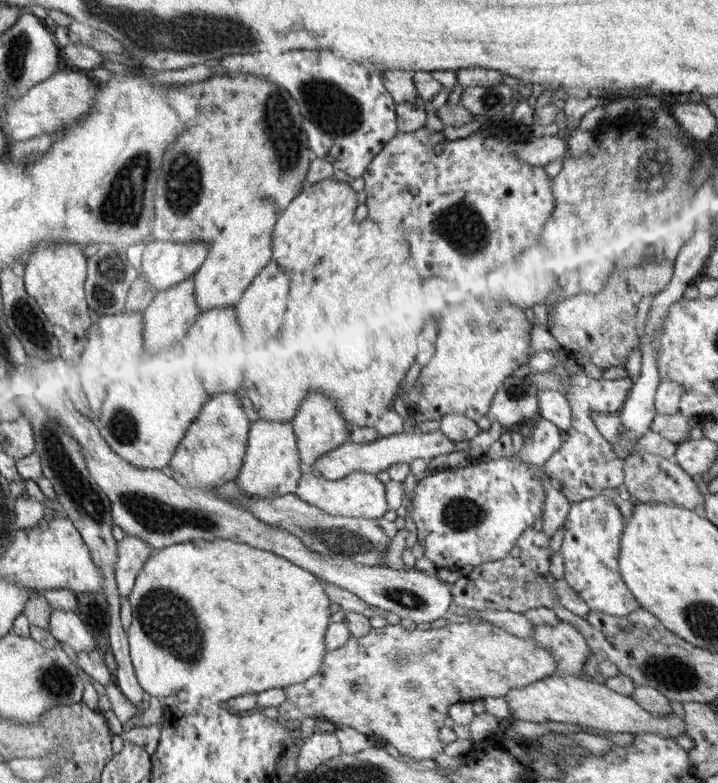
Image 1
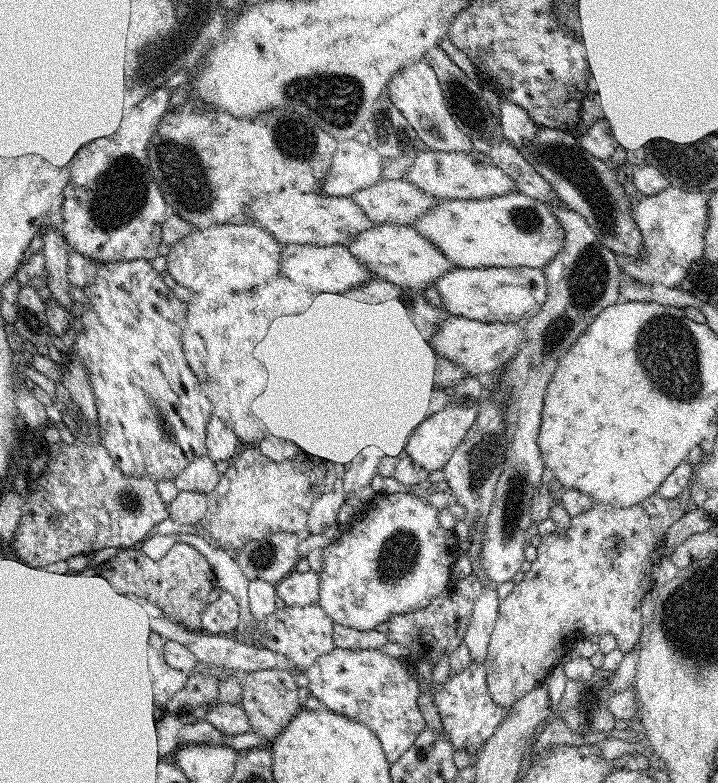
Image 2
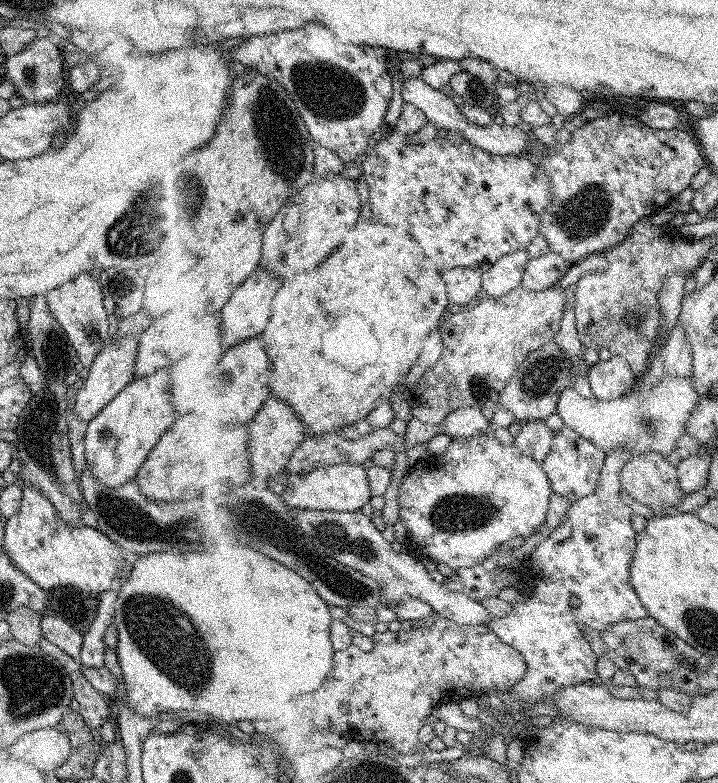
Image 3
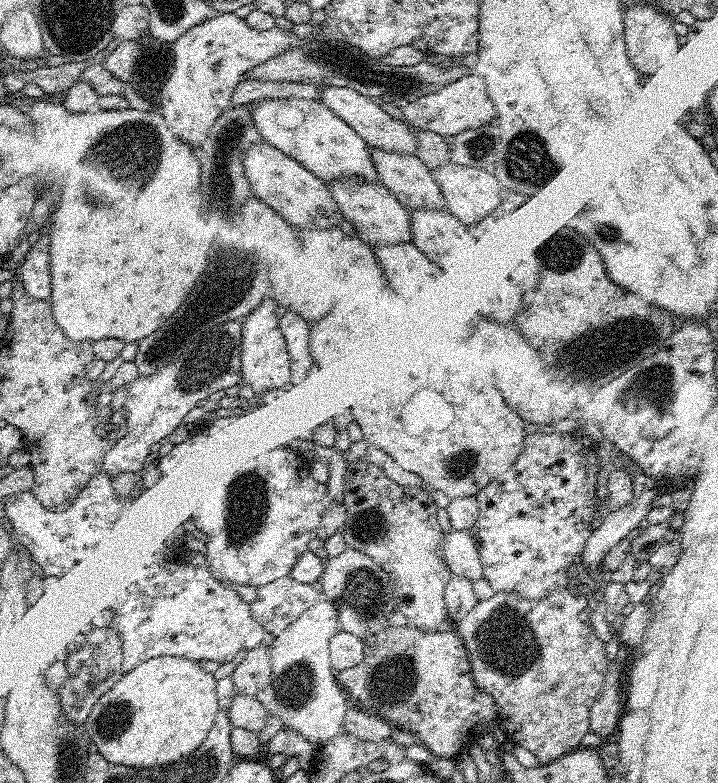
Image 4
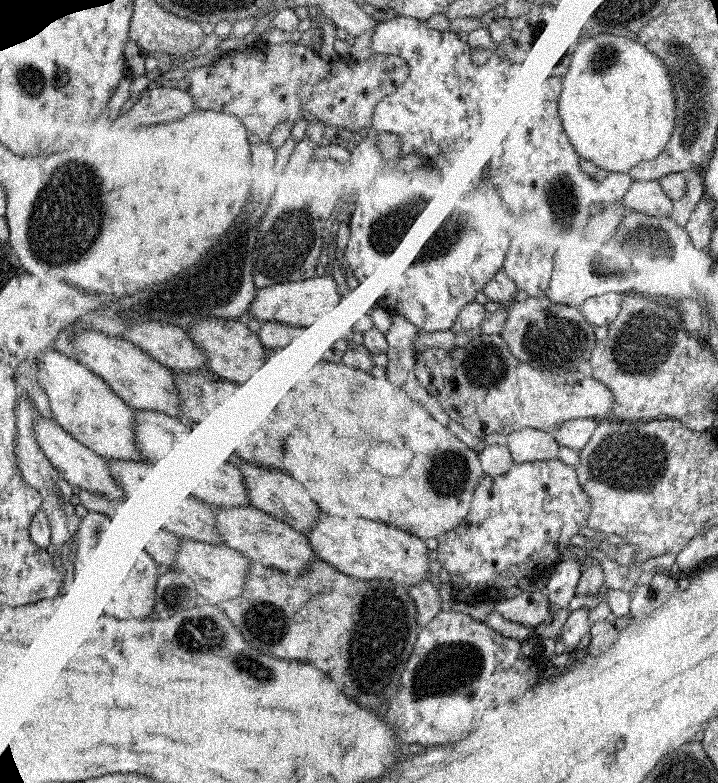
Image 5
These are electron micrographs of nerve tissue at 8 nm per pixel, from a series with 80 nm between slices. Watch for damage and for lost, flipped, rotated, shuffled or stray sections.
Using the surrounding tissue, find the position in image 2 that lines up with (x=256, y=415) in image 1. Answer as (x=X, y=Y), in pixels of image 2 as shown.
(x=429, y=313)

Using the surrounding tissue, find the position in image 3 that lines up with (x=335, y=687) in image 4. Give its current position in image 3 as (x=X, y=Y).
(x=647, y=383)

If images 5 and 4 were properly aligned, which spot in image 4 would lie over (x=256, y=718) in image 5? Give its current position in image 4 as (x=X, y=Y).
(x=644, y=215)

